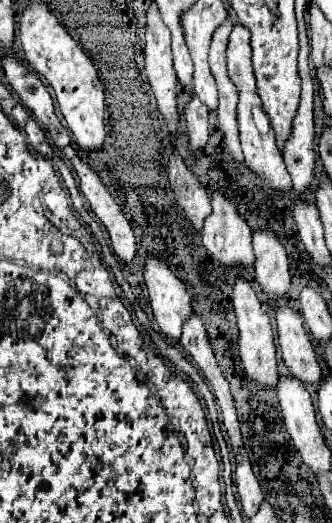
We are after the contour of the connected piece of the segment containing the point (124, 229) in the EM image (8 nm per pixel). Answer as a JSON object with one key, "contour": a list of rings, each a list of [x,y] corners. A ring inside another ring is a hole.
{"contour":[[[71,162],[77,178],[79,178],[79,190],[87,198],[95,218],[107,228],[111,236],[111,244],[115,254],[129,264],[135,258],[135,236],[127,222],[127,218],[121,212],[121,206],[113,200],[113,196],[107,192],[105,184],[101,182],[99,174],[89,168],[85,162]]]}

